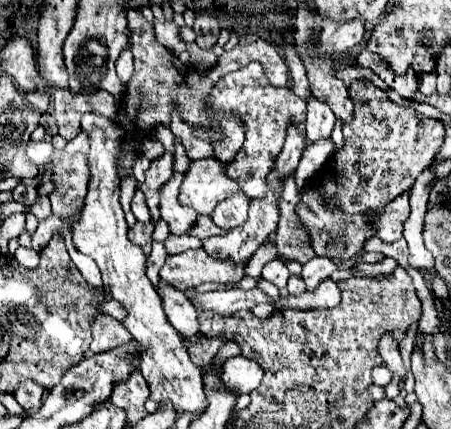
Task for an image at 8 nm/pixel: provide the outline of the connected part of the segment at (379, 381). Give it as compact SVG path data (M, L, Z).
M381 365L377 369L373 369L373 383L379 387L385 387L391 381L391 371L387 369L387 365Z

